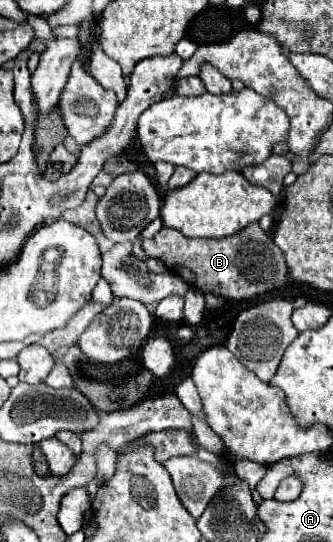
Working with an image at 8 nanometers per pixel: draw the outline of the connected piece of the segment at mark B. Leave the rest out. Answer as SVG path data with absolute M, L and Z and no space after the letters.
M255 222L239 230L239 234L219 240L185 238L177 230L161 228L153 238L143 240L143 248L151 258L165 262L167 270L179 274L191 288L203 294L217 294L227 300L249 300L287 284L287 264L283 252Z

